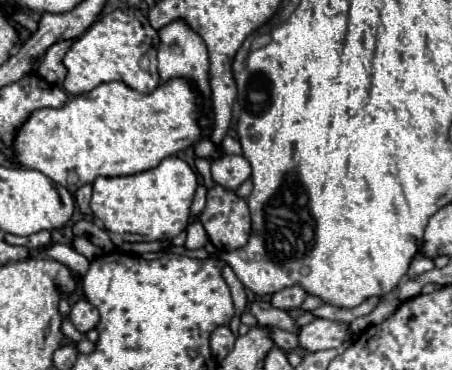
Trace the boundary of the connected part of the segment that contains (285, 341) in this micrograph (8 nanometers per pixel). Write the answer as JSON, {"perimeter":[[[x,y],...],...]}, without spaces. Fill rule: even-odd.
{"perimeter":[[[272,329],[272,339],[274,339],[276,347],[280,347],[282,351],[294,351],[294,349],[300,347],[298,335],[282,331],[282,329]]]}

